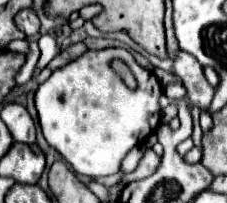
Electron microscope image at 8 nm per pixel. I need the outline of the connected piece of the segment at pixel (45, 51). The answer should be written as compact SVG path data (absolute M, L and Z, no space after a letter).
M42 35L38 40L40 48L40 59L38 60L37 67L39 70L43 70L50 61L60 53L60 48L57 45L56 37L54 35Z

